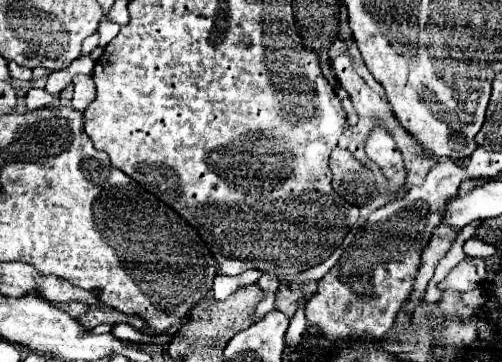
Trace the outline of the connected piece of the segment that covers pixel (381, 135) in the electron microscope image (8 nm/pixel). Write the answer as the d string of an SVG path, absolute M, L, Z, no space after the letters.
M378 127L374 135L368 137L366 141L366 155L384 169L384 175L388 177L388 191L396 191L398 187L404 185L404 163L402 155L394 143L394 139Z

